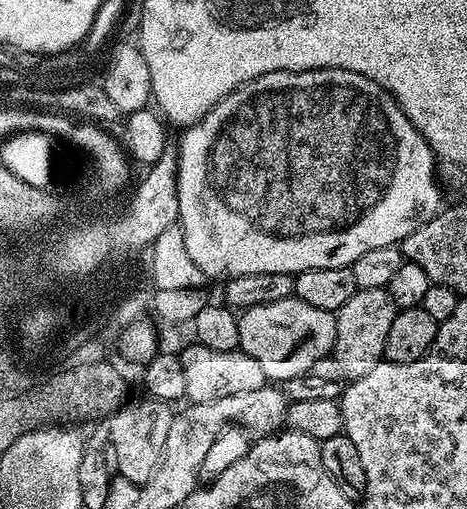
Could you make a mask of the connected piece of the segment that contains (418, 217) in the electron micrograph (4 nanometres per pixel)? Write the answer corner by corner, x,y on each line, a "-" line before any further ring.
313,69
312,71
278,71
265,73
248,83
242,83
236,91
229,93
209,113
192,123
182,132
177,150
179,168
175,174
175,192
179,202
177,226
185,241
185,253
197,265
197,269
208,280
226,281
241,277
245,273
285,273
298,275
309,269
337,269
350,267
369,249
381,249
402,244
413,229
429,221
441,210
439,185
435,163
437,156
431,146
412,125
401,105
377,81
361,73
345,69

